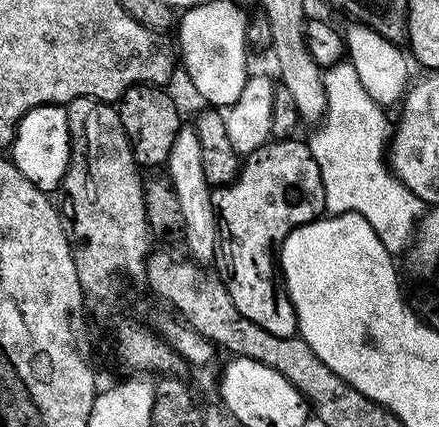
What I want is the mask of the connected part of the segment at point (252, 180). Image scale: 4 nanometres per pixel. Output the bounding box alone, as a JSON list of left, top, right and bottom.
[211,137,326,337]

